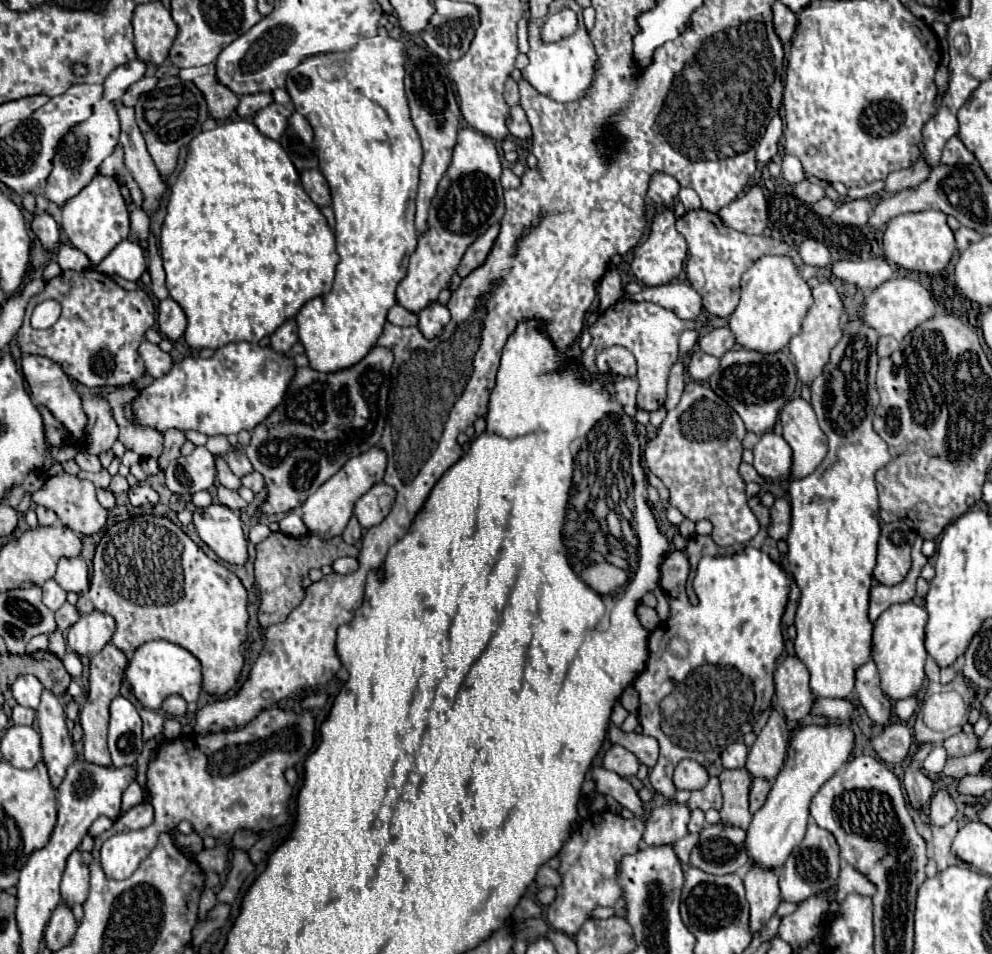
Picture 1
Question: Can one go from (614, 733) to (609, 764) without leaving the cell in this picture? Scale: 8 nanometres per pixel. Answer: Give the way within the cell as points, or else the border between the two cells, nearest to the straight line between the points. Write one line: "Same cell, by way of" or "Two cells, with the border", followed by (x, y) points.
Two cells, with the border (613, 744), (622, 745), (630, 750), (630, 752), (633, 752), (641, 764)

